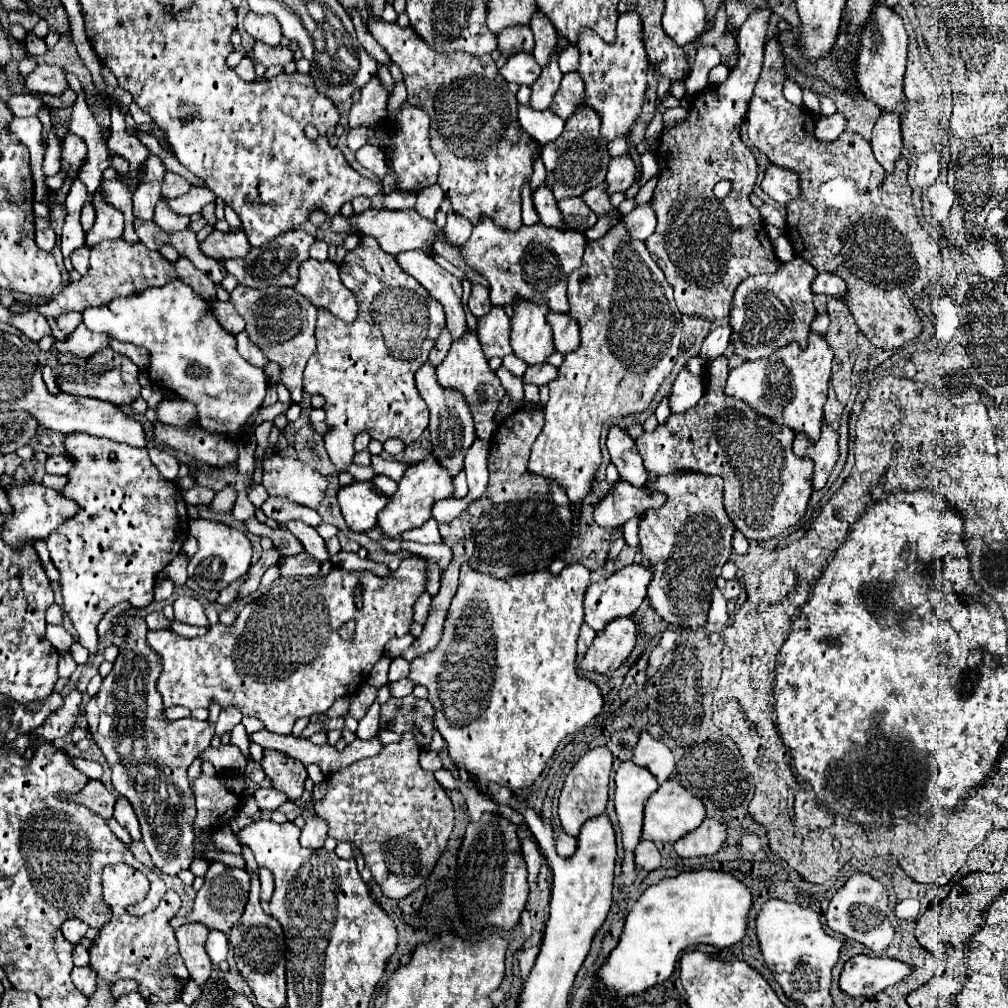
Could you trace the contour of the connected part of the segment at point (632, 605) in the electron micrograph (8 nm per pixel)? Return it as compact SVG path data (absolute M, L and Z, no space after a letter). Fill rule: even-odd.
M630 564L630 566L614 572L612 576L608 576L596 584L590 584L586 590L586 600L584 600L586 624L594 632L602 632L606 628L606 624L612 622L614 618L632 616L646 598L646 588L648 588L650 578L652 578L650 568L646 568L642 564Z

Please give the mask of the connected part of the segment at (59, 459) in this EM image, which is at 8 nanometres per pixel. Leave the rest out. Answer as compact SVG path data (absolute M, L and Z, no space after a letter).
M60 454L60 456L48 456L46 460L46 474L66 474L72 466L72 460L68 460L68 456Z

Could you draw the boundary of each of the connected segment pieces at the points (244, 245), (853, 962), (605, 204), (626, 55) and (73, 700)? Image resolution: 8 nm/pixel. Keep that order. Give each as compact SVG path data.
M214 230L204 242L198 242L198 248L204 256L224 260L224 258L240 258L248 252L250 244L244 236L244 230L230 230L226 234Z
M854 956L844 964L840 974L840 990L848 996L874 996L910 974L910 966L894 958Z
M600 184L600 186L590 188L588 192L584 192L580 196L588 204L588 208L592 208L592 212L596 216L604 216L604 214L608 214L608 212L614 210L614 206L610 204L610 196L604 190L606 190L606 184Z
M626 12L618 18L616 26L616 40L604 42L591 29L582 28L576 48L580 50L578 60L578 74L584 80L584 98L578 102L576 108L588 106L592 108L600 120L600 136L604 140L614 140L620 136L626 136L640 116L642 104L644 104L644 92L646 92L646 72L648 72L648 58L644 52L642 42L642 28L640 28L640 16L636 12Z
M72 690L66 698L64 698L64 706L60 708L60 712L56 712L56 716L48 718L48 724L44 724L44 728L36 728L36 732L30 732L32 736L44 736L44 740L56 740L66 736L76 722L76 716L80 712L80 702L82 696L78 690Z

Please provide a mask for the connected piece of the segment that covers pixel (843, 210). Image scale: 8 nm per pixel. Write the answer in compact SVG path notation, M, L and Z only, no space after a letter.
M776 38L768 40L764 52L762 74L756 82L754 98L748 108L748 138L752 144L768 156L768 160L776 166L794 170L800 178L802 194L790 204L786 216L786 236L794 248L794 254L812 264L818 272L826 270L840 276L848 288L848 308L854 314L858 330L878 348L894 350L904 342L914 340L922 334L922 322L912 306L916 294L932 282L940 272L940 248L936 240L920 226L910 188L906 182L908 164L904 158L896 162L896 170L886 174L884 168L872 156L872 146L862 136L852 132L842 132L834 142L818 142L814 138L814 116L794 104L790 104L782 94L782 84L786 80L784 74L784 58L780 52L780 44Z

